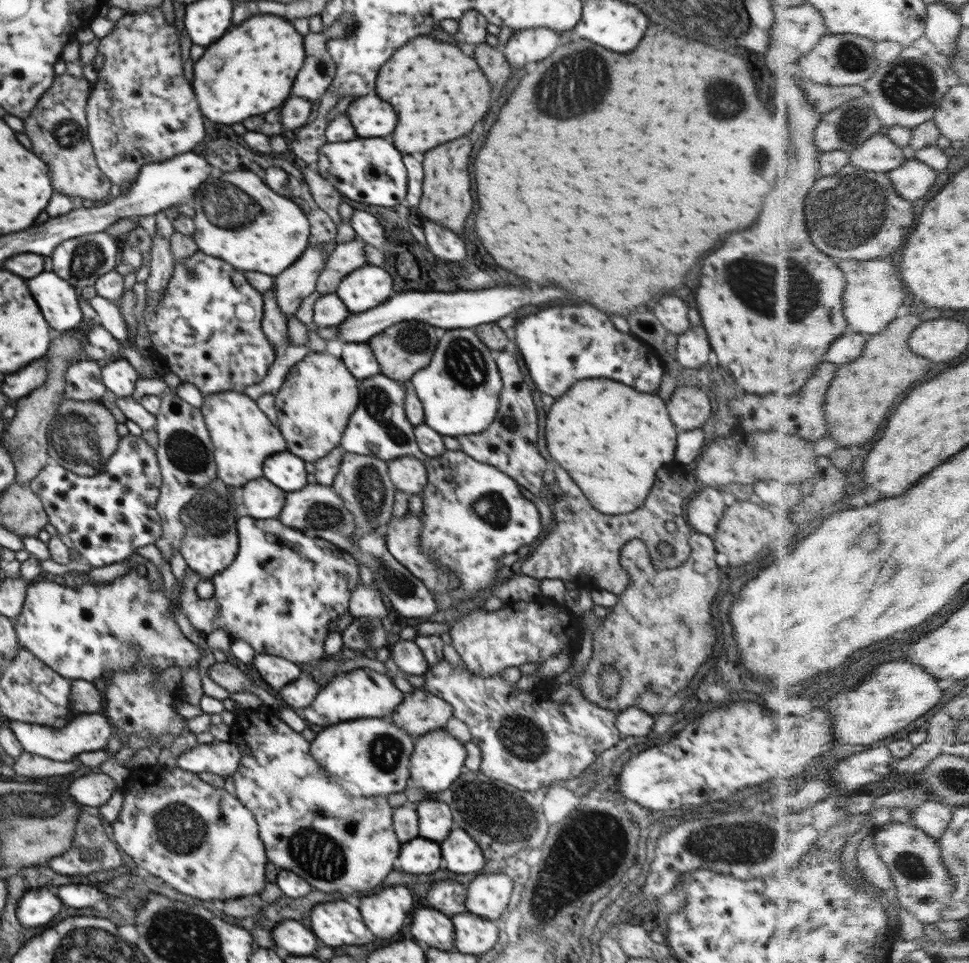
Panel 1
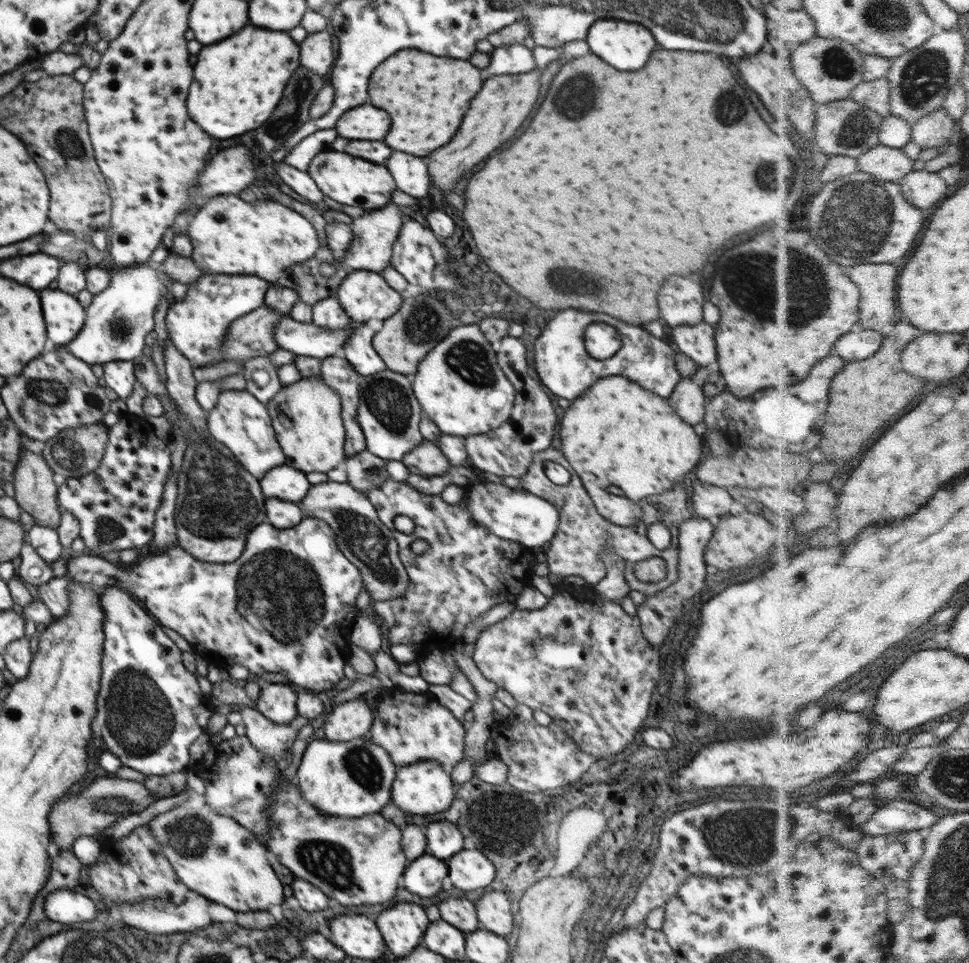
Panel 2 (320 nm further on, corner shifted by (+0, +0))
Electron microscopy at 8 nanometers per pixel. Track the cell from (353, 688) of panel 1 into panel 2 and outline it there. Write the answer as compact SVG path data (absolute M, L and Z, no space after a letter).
M360 697L345 701L340 705L329 704L321 723L327 740L344 741L368 735L374 720L374 706L364 703Z

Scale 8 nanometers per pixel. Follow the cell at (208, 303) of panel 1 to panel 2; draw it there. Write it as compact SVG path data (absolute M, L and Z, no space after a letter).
M202 274L196 283L189 283L182 301L174 301L168 307L165 323L169 339L190 362L198 362L201 367L224 361L221 352L227 328L234 320L263 306L270 285L254 275Z

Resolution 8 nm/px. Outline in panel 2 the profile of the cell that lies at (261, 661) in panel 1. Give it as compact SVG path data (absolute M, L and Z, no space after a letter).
M271 683L262 686L255 708L276 724L290 724L299 715L298 691L291 684Z

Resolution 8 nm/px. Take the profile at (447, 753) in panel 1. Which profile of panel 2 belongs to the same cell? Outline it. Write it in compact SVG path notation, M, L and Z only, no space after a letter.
M419 760L397 768L392 783L391 800L406 814L436 814L450 808L456 792L456 784L439 762L435 760Z

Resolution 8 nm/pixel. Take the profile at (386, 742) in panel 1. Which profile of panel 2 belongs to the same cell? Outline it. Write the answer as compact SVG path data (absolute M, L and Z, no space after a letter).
M368 736L354 740L332 741L325 739L308 740L296 773L296 781L304 800L316 810L328 815L360 818L368 814L380 813L391 800L391 788L398 766L379 744L374 744Z

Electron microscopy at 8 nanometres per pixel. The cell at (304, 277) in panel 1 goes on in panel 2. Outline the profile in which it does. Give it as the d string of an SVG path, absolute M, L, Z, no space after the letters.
M263 305L234 320L227 328L221 356L225 360L245 362L257 356L272 354L278 349L273 330L280 317L286 317L286 314Z

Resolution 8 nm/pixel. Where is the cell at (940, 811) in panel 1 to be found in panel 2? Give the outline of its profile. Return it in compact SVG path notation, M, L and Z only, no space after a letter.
M910 798L889 802L879 807L878 812L867 822L863 829L865 834L884 836L892 833L919 830L927 833L939 821L936 812L932 812Z

